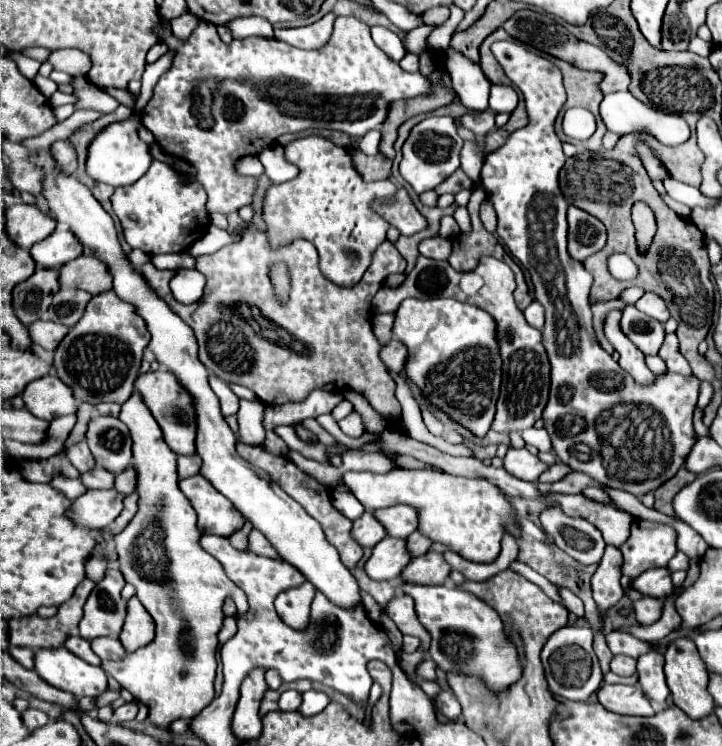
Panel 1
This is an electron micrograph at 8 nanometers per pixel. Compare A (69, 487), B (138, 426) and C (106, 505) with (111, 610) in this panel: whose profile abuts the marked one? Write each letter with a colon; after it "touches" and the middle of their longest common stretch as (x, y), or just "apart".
A: apart
B: touches (121, 571)
C: apart

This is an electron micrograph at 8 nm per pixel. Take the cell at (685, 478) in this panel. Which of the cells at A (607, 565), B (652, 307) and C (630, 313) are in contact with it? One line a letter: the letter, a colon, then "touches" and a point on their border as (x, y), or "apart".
A: apart
B: apart
C: apart

